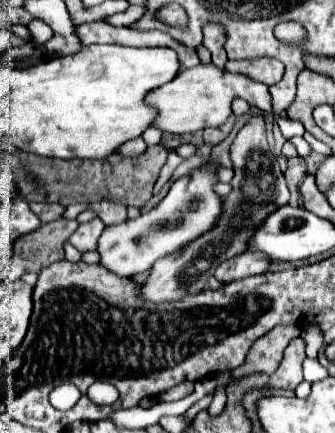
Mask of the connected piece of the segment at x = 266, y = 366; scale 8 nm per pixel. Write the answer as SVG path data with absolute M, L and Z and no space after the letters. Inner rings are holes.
M280 325L262 335L254 341L254 345L248 351L246 363L232 371L232 379L240 379L252 373L266 373L272 375L282 359L284 349L288 343L302 333L302 327L296 325Z

